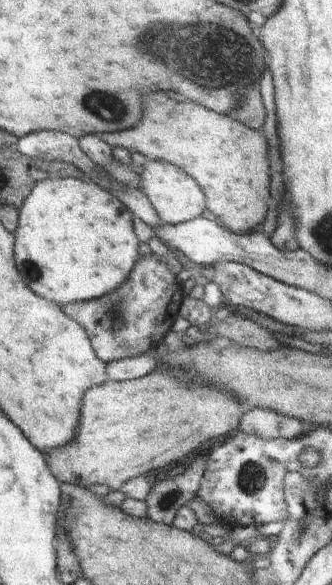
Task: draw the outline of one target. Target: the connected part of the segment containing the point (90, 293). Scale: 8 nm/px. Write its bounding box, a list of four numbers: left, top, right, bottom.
[16,178,138,305]

